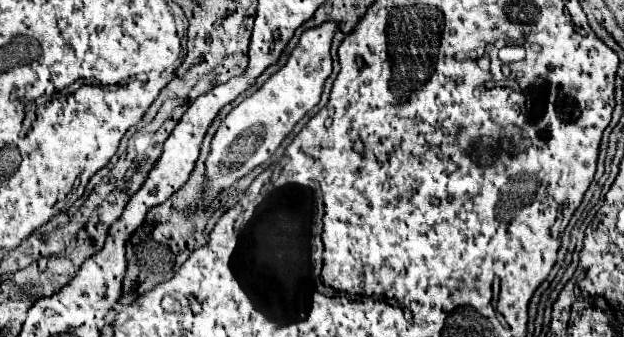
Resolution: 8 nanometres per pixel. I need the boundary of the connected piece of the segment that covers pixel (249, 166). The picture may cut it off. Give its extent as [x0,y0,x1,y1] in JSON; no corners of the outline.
[205,21,337,203]

